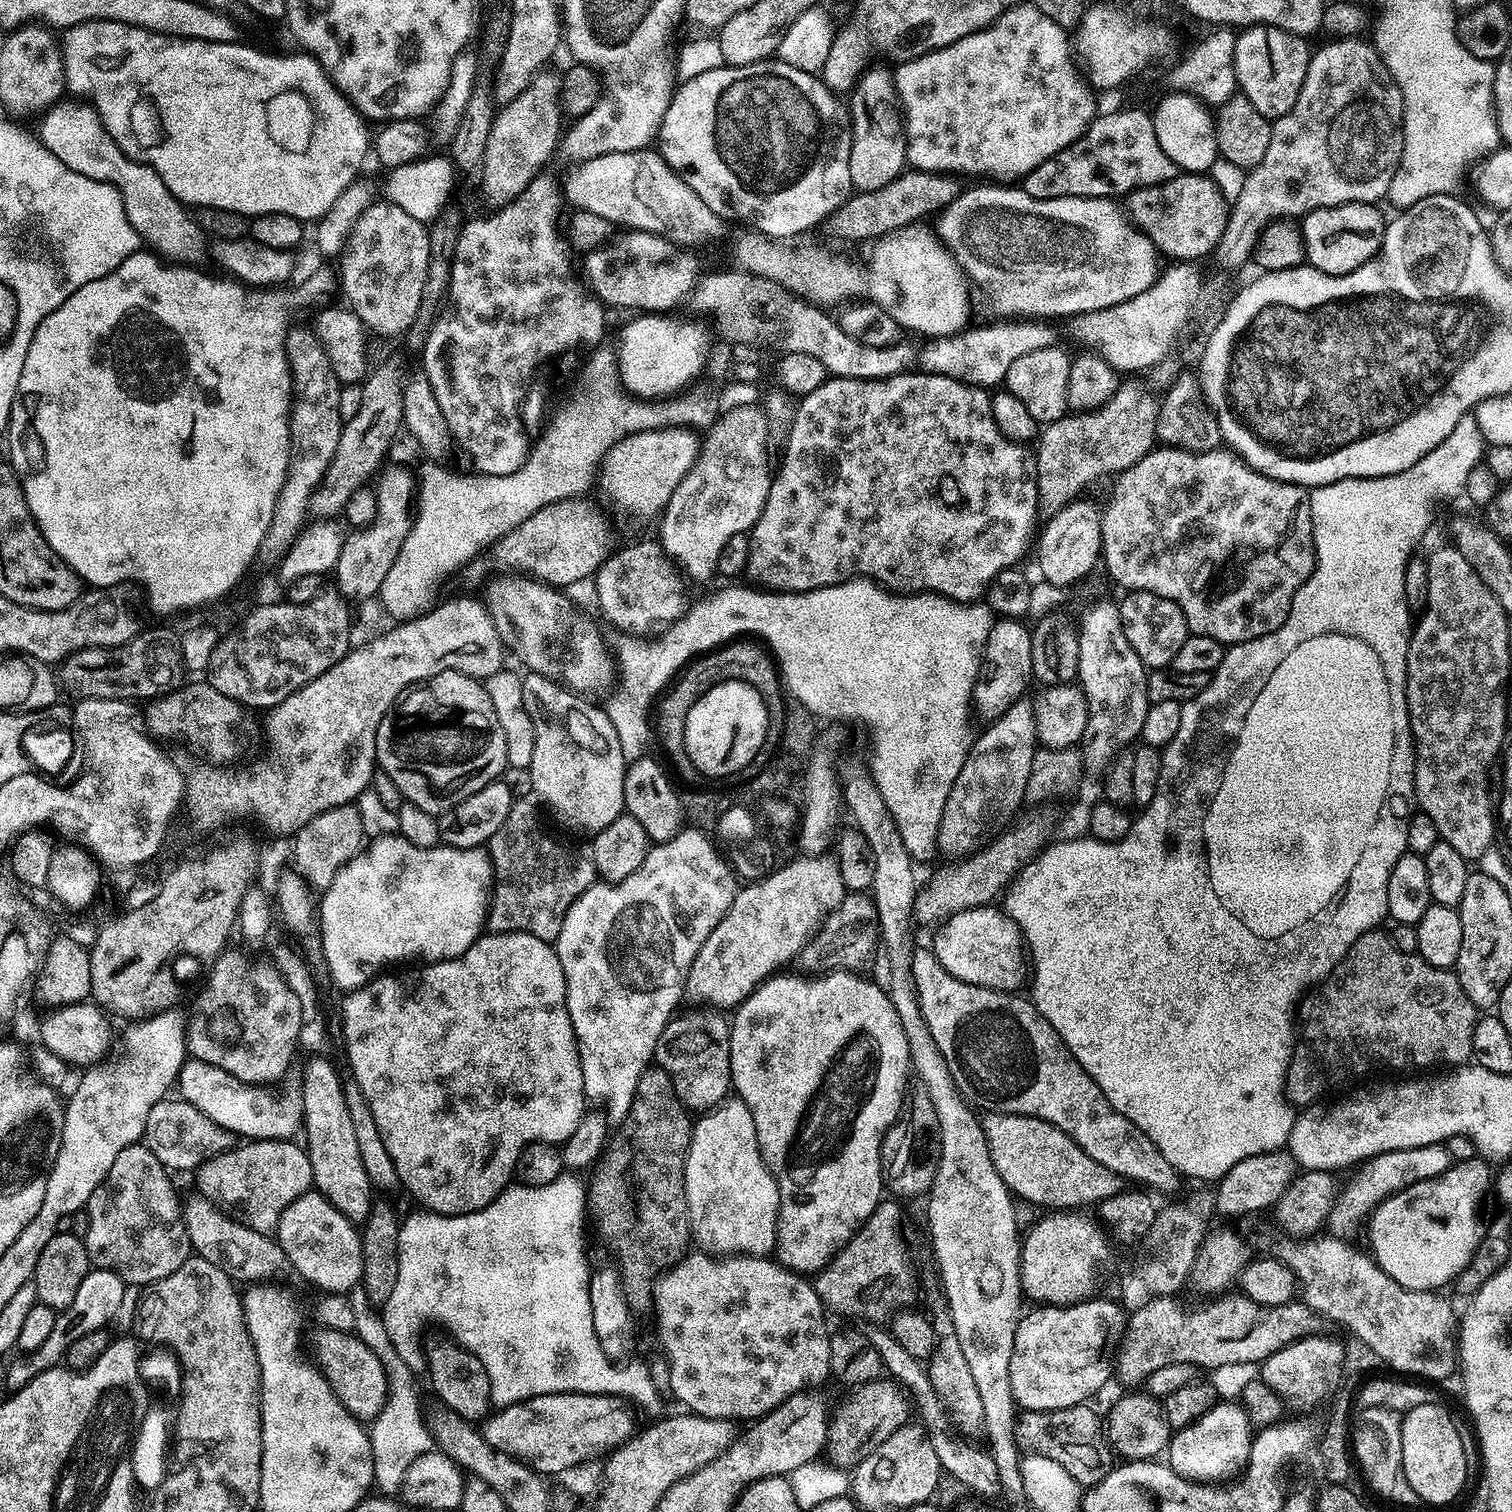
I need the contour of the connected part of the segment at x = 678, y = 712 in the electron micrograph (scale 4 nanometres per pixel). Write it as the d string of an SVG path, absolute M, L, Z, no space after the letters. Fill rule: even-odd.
M737 638L708 654L712 660L706 659L705 655L699 657L704 664L700 662L700 672L696 672L696 676L688 676L688 680L684 680L684 684L680 684L680 688L672 684L670 691L659 697L654 708L654 736L657 741L680 740L680 732L686 734L686 718L690 714L690 706L694 706L694 702L698 702L696 692L700 692L700 688L704 688L704 668L716 668L716 672L720 672L720 676L730 677L732 672L740 672L740 668L732 668L732 664L752 664L752 676L748 676L746 682L750 686L760 689L762 702L766 708L772 708L772 716L776 716L776 720L780 720L780 706L786 702L786 692L782 687L778 665L763 643L753 642L748 638Z

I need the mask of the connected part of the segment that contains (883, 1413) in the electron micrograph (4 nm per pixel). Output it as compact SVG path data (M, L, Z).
M891 1378L861 1384L853 1392L856 1393L846 1397L837 1406L836 1413L831 1413L828 1422L826 1460L833 1468L856 1469L874 1449L886 1442L886 1438L890 1438L890 1434L894 1434L894 1430L898 1430L910 1420L909 1397L905 1389Z

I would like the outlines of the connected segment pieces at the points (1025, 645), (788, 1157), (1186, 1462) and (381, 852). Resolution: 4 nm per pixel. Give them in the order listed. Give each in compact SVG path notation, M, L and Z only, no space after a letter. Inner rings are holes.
M1000 618L993 623L984 643L984 655L980 662L980 673L972 688L971 707L984 722L1002 718L1014 702L1025 699L1028 683L1033 683L1032 634L1029 625L1016 618Z
M841 970L838 972L830 972L827 974L820 974L817 980L803 980L800 976L780 976L784 974L776 974L764 981L763 984L758 985L753 992L750 993L745 1000L743 1000L738 1007L731 1013L730 1016L730 1070L732 1071L732 1088L738 1099L752 1110L752 1117L754 1118L754 1130L758 1138L758 1146L762 1158L766 1162L766 1166L772 1171L772 1176L776 1179L778 1186L778 1198L780 1205L776 1211L776 1247L774 1249L774 1256L779 1263L783 1264L792 1272L799 1272L801 1274L815 1274L820 1269L825 1268L831 1262L832 1257L837 1252L841 1252L844 1247L850 1242L850 1238L854 1238L856 1231L864 1225L864 1220L870 1218L870 1214L874 1214L876 1207L880 1205L882 1193L885 1191L884 1175L880 1173L880 1147L884 1141L884 1136L890 1130L890 1126L900 1117L900 1109L906 1103L906 1093L908 1088L908 1076L910 1080L910 1069L912 1068L912 1059L910 1058L910 1046L906 1042L906 1036L909 1029L906 1027L905 1021L900 1018L900 1011L895 1008L887 991L883 987L880 988L876 984L871 984L868 980L863 980L860 974L852 970Z
M1218 1402L1202 1418L1198 1418L1198 1422L1173 1431L1166 1449L1166 1463L1187 1480L1216 1486L1239 1477L1247 1468L1253 1439L1254 1429L1248 1423L1243 1407L1236 1402Z
M399 834L375 837L353 860L342 865L334 874L334 880L330 882L330 886L323 889L322 895L319 897L318 931L324 951L324 966L327 975L332 975L332 980L338 987L344 988L343 990L351 990L361 988L381 970L387 969L384 968L387 964L392 964L395 960L408 960L411 956L421 956L421 961L435 962L437 960L453 960L456 956L461 956L485 931L493 883L492 860L483 847L449 848L437 846L435 848L423 848L422 846L414 846L414 842L410 842Z

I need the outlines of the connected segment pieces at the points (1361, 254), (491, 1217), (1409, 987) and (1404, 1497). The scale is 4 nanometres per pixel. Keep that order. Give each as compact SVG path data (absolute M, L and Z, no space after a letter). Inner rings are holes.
M1339 204L1333 208L1316 208L1308 213L1302 220L1307 263L1331 276L1341 276L1358 270L1358 266L1362 266L1379 252L1380 244L1384 241L1386 216L1383 216L1378 209L1376 204Z
M561 1174L554 1182L546 1182L546 1186L526 1186L517 1183L504 1189L494 1202L490 1202L482 1210L462 1214L461 1216L443 1216L437 1212L415 1210L403 1217L398 1234L398 1282L394 1282L394 1291L382 1306L382 1315L386 1334L390 1334L390 1342L401 1350L409 1350L421 1339L420 1331L427 1324L441 1324L447 1335L470 1350L486 1366L486 1374L490 1374L492 1387L492 1403L497 1409L516 1404L519 1400L529 1400L535 1396L545 1396L555 1392L585 1392L591 1396L619 1396L635 1404L641 1404L646 1411L652 1412L660 1404L660 1396L656 1393L656 1384L644 1364L637 1362L613 1362L602 1354L602 1346L598 1346L598 1334L594 1334L594 1318L590 1306L588 1281L590 1271L584 1261L584 1220L586 1224L586 1184L576 1174Z
M1377 930L1362 934L1362 938L1358 938L1358 942L1354 942L1354 946L1350 946L1350 950L1342 958L1342 962L1338 962L1338 966L1334 966L1331 974L1311 993L1311 996L1307 1001L1307 1004L1309 1003L1308 1009L1306 1009L1306 1004L1302 1012L1302 1023L1298 1028L1296 1046L1292 1050L1290 1066L1284 1083L1284 1092L1288 1095L1288 1103L1297 1109L1303 1110L1308 1105L1317 1103L1323 1097L1320 1095L1330 1091L1335 1084L1340 1084L1343 1080L1350 1079L1351 1076L1360 1076L1363 1072L1370 1071L1371 1068L1380 1068L1383 1064L1389 1064L1392 1068L1416 1067L1416 1070L1428 1070L1431 1069L1428 1068L1431 1064L1459 1066L1472 1055L1472 1039L1474 1038L1474 1026L1478 1019L1478 1010L1472 1005L1470 998L1466 998L1466 990L1462 990L1455 971L1430 966L1430 962L1426 962L1416 952L1398 950L1398 946L1394 946L1392 937L1387 931Z
M1361 1408L1350 1424L1350 1452L1358 1465L1358 1472L1364 1475L1368 1488L1376 1496L1392 1504L1421 1503L1414 1494L1414 1486L1406 1482L1406 1470L1402 1466L1401 1413L1384 1408Z

